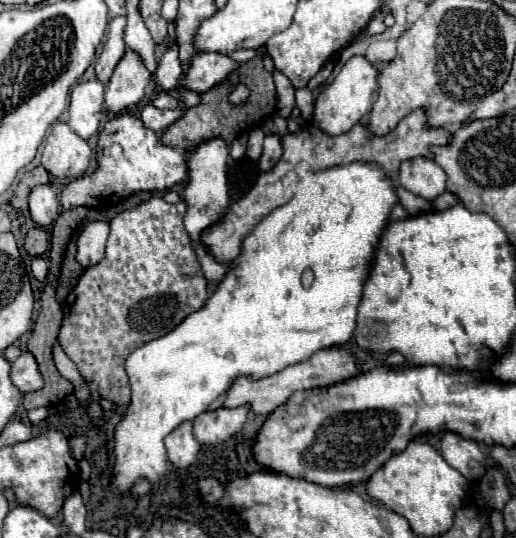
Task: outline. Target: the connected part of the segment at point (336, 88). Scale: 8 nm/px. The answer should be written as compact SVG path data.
M363 55L351 57L343 65L343 69L335 77L335 81L331 85L327 85L315 101L313 119L315 119L317 127L321 127L329 135L341 135L341 133L347 133L353 125L365 121L373 107L373 93L377 97L377 77L379 77L379 71L367 57L363 57Z

